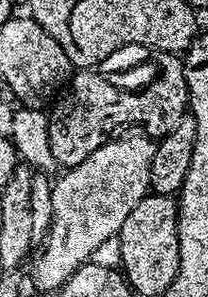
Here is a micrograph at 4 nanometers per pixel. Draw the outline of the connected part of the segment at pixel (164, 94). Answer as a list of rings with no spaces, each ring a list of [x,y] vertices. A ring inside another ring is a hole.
[[[159,53],[156,58],[157,74],[150,84],[140,90],[128,91],[113,87],[109,83],[107,75],[99,72],[94,68],[82,68],[77,71],[65,83],[62,95],[53,102],[49,107],[49,124],[48,124],[48,148],[51,149],[52,156],[55,158],[57,165],[62,168],[69,168],[80,164],[92,155],[96,149],[111,140],[112,135],[121,126],[135,126],[135,131],[141,132],[150,138],[157,140],[164,137],[188,112],[190,105],[190,93],[186,83],[186,68],[183,59],[177,54]]]

